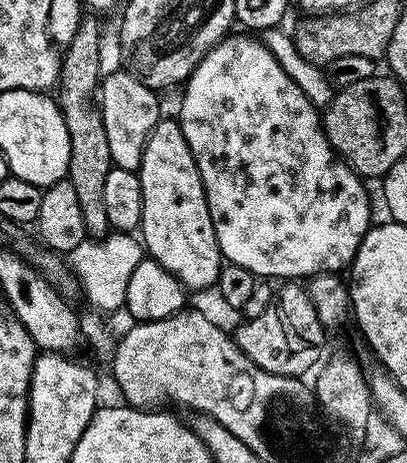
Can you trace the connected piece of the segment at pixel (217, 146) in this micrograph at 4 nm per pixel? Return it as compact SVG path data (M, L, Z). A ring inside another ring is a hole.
M233 33L223 38L208 55L196 66L196 71L188 78L183 87L184 95L180 98L180 114L178 121L182 128L182 136L186 136L186 144L190 144L190 152L198 164L198 172L202 176L202 184L206 192L206 204L210 208L210 220L214 224L216 239L225 263L246 268L260 280L311 280L318 274L336 274L340 269L351 267L359 245L373 225L372 206L368 203L368 190L360 175L347 166L343 158L328 144L324 134L322 114L317 107L298 88L278 64L275 56L265 48L259 37L247 33Z

